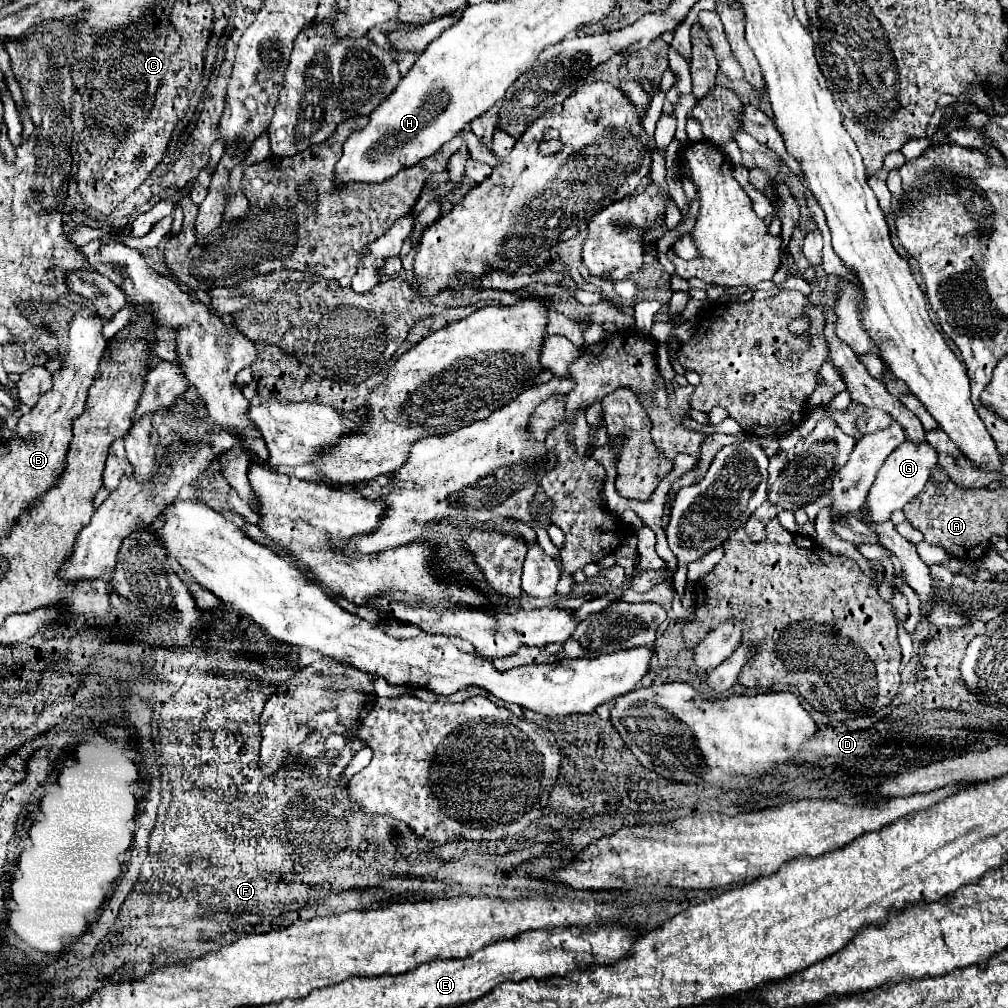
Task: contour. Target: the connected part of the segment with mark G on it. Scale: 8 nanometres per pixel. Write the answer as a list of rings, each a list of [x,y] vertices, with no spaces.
[[[903,442],[899,448],[895,448],[887,456],[885,464],[879,468],[877,478],[875,478],[875,482],[873,482],[869,494],[867,494],[865,508],[861,510],[861,516],[869,518],[871,522],[885,522],[885,520],[889,520],[893,510],[903,508],[909,500],[913,500],[923,490],[923,486],[927,484],[935,464],[937,464],[937,454],[935,454],[935,450],[927,442],[923,442],[923,444]]]

